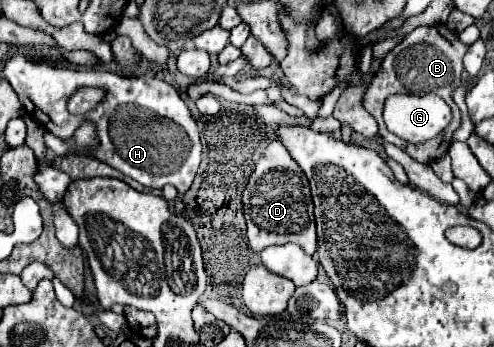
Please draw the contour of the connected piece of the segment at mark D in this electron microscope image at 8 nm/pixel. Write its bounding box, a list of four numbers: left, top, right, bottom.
[242,142,316,254]

